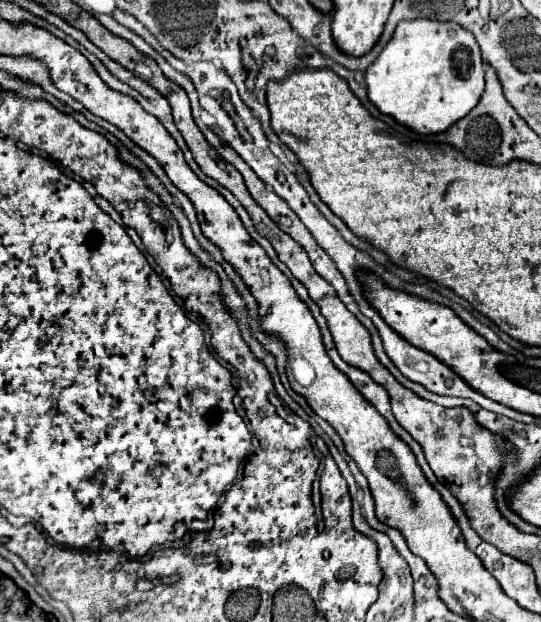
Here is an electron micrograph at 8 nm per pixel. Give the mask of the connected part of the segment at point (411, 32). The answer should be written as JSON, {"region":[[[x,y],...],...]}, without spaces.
{"region":[[[431,19],[401,21],[375,63],[367,69],[371,103],[419,135],[443,133],[479,103],[485,69],[475,37],[457,23]]]}

